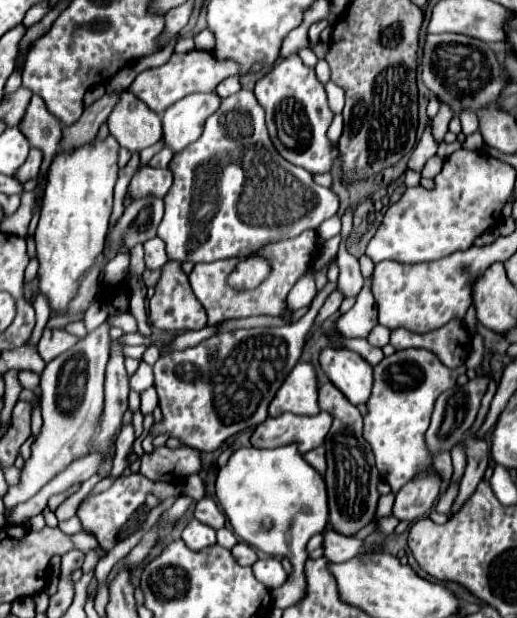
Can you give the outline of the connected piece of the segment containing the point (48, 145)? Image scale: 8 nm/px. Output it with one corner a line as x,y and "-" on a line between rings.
32,96
28,110
20,122
20,132
26,136
30,148
38,148
44,154
40,174
38,174
38,186
40,186
58,150
58,142
62,138
60,120
46,110
46,104
44,100
40,100
40,96

